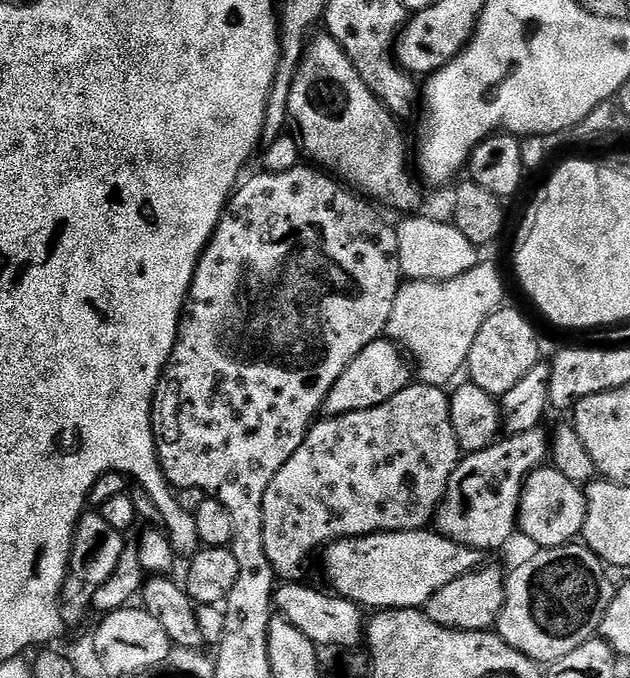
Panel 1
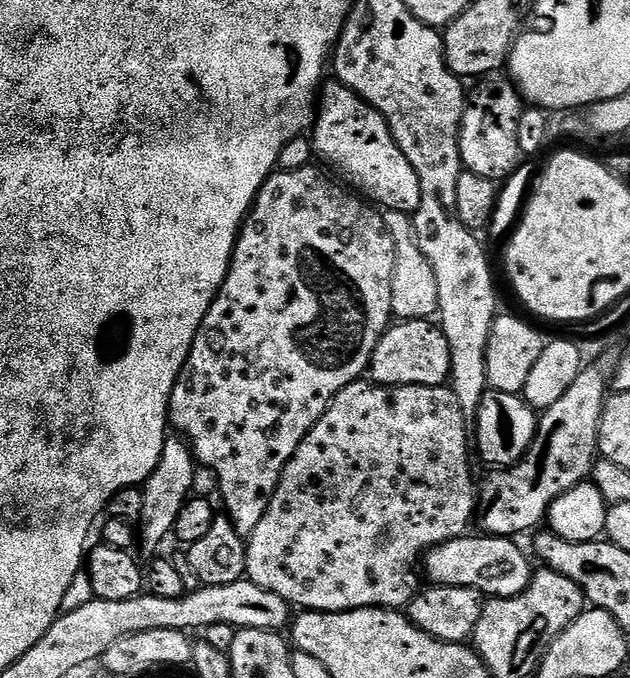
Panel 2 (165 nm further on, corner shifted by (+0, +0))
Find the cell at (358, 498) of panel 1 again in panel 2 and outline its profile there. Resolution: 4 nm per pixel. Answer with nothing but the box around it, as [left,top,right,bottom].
[244,378,478,612]

